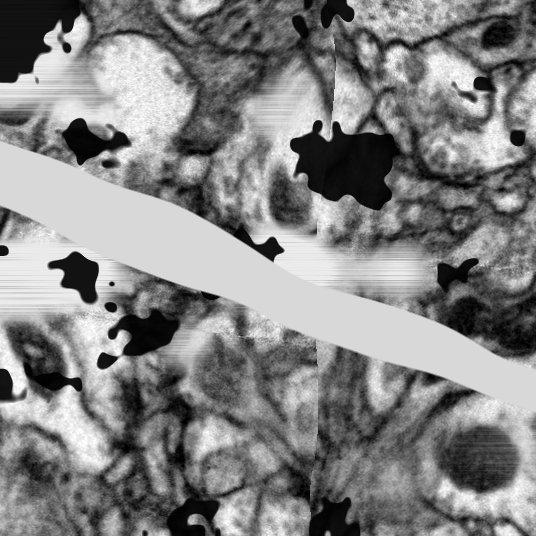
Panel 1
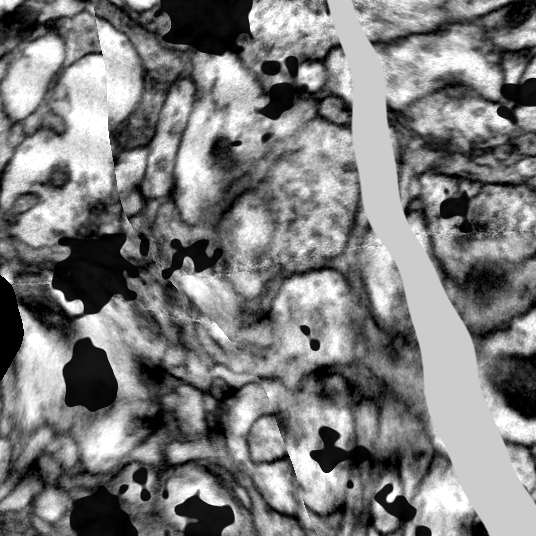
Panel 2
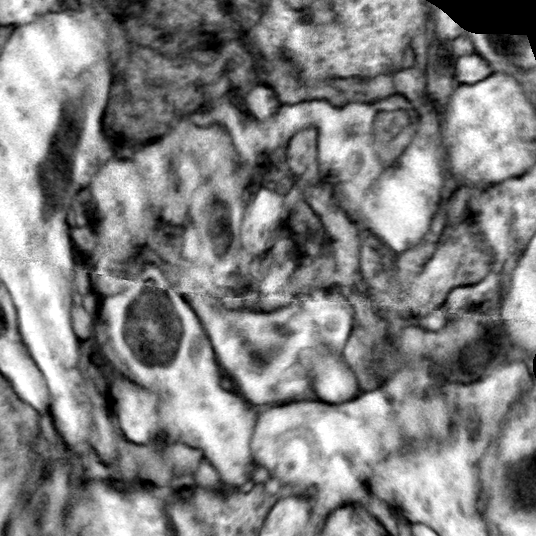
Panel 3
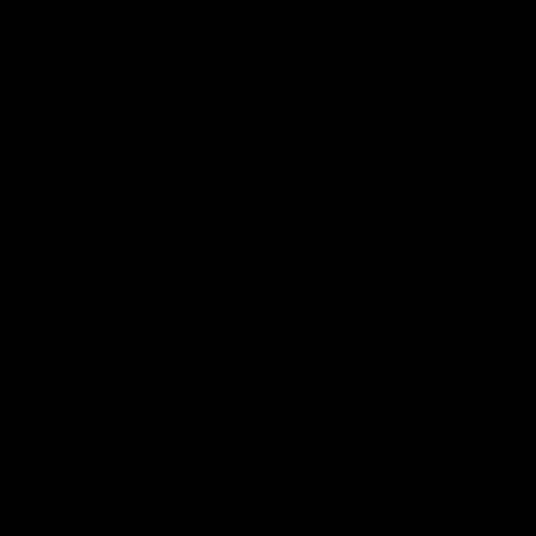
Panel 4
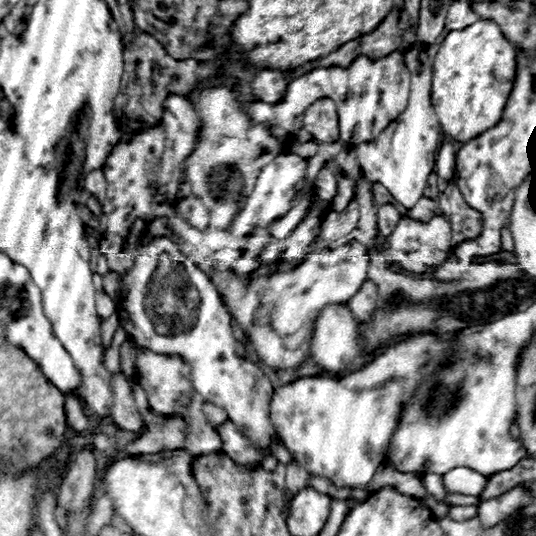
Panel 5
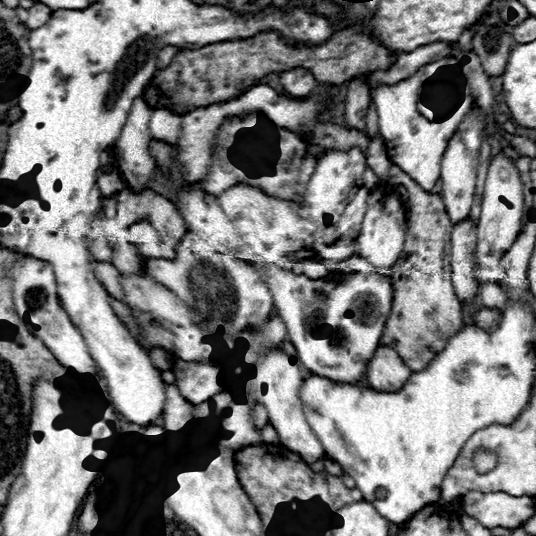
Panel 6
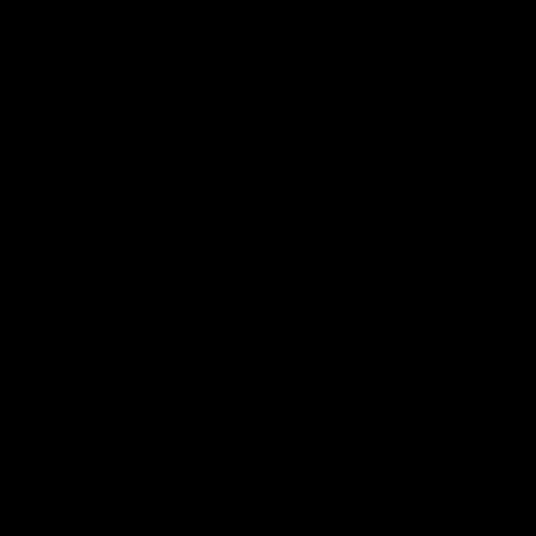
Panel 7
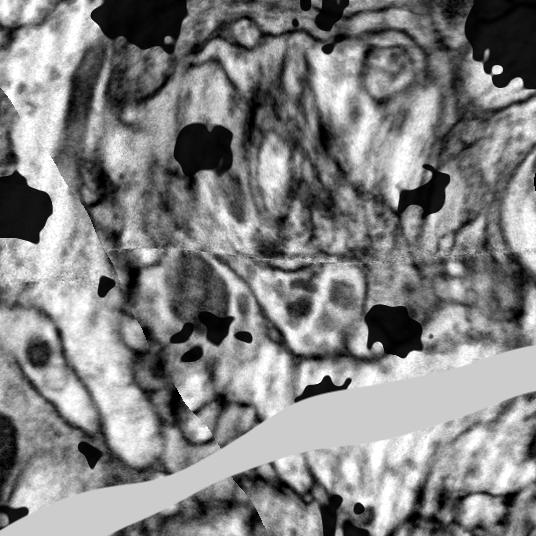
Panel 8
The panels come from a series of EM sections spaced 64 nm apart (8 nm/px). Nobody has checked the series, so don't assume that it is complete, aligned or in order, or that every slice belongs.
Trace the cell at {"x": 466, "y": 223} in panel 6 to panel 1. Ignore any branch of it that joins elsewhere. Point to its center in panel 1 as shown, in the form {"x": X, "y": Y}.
{"x": 506, "y": 202}

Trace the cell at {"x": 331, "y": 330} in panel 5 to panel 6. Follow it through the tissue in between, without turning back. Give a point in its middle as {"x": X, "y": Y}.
{"x": 389, "y": 371}

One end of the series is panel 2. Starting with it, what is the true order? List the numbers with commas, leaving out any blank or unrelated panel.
2, 1, 5, 3, 8, 6

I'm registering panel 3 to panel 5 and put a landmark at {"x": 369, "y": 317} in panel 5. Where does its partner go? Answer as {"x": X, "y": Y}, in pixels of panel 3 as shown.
{"x": 360, "y": 360}

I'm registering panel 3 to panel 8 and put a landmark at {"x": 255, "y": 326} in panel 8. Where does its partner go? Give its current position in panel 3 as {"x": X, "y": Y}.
{"x": 205, "y": 373}

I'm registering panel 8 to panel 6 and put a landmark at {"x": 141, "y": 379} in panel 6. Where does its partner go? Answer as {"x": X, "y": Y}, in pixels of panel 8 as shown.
{"x": 140, "y": 424}

